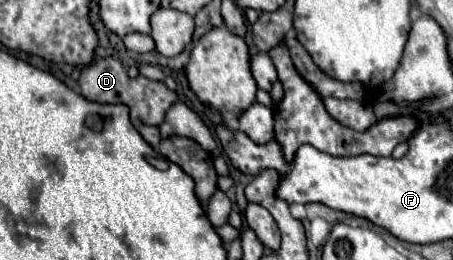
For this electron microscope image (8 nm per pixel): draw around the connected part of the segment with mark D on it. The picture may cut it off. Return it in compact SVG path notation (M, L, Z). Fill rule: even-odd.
M113 56L95 60L89 66L85 66L81 70L77 84L79 84L81 94L87 100L103 102L103 104L127 104L131 108L131 120L143 122L149 126L159 126L165 120L165 112L169 110L169 106L177 102L177 94L171 92L163 82L153 82L153 80L147 80L145 76L129 78L121 60Z

